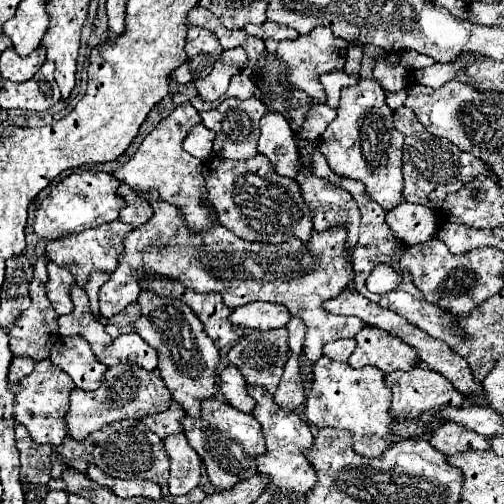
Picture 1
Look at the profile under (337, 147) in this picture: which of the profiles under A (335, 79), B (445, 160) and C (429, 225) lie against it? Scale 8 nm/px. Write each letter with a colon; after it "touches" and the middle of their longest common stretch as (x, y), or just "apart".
A: touches (343, 87)
B: touches (393, 122)
C: touches (394, 206)

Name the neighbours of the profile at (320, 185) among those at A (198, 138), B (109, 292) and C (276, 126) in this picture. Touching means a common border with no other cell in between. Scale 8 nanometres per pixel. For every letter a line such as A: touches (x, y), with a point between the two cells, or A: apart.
A: apart
B: touches (332, 229)
C: touches (299, 170)

